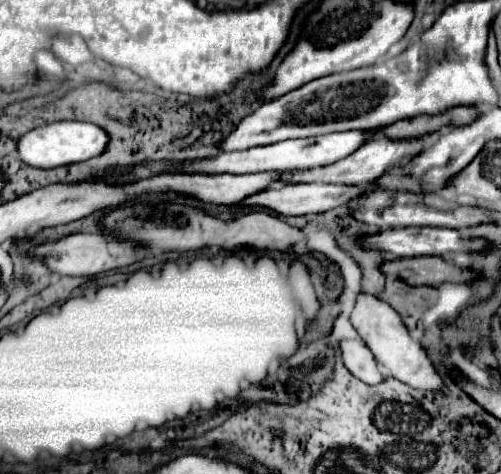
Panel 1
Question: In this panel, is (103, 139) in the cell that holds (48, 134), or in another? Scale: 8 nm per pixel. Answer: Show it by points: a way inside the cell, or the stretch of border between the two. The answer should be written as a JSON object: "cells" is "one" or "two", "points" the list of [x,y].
{"cells":"one","points":[[63,148],[100,143]]}

